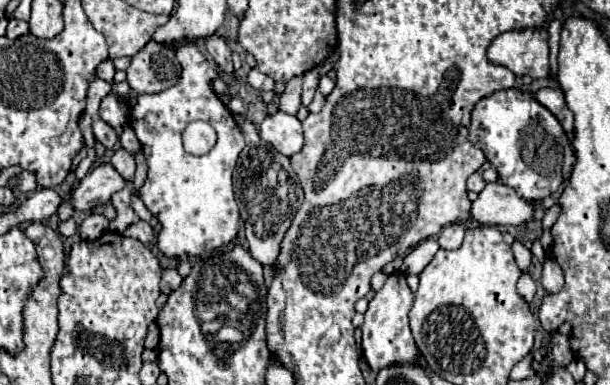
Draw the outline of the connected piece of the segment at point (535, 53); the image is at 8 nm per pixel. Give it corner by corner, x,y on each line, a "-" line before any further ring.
525,29
501,33
487,49
487,59
493,65
511,69
513,75
547,77
549,47
547,29

